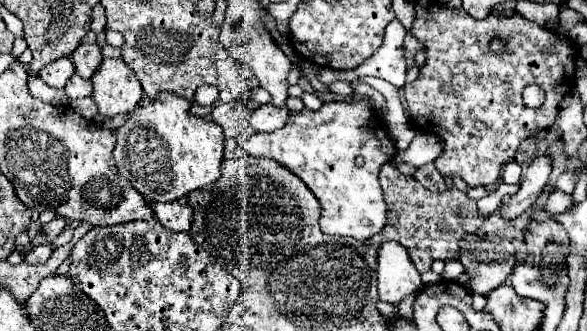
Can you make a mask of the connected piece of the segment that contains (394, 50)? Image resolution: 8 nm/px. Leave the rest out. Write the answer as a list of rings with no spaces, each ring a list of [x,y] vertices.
[[[395,18],[385,28],[383,46],[371,58],[367,58],[363,64],[352,70],[338,71],[320,67],[317,73],[318,80],[328,86],[335,80],[352,82],[363,76],[377,76],[395,84],[397,88],[405,88],[407,84],[407,60],[403,50],[405,34],[407,32],[403,24]]]

